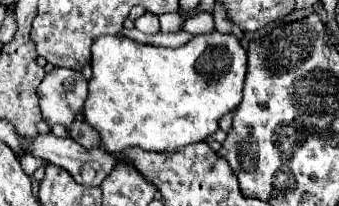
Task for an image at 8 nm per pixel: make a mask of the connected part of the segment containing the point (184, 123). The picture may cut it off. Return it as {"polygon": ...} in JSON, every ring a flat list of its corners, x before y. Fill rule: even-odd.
{"polygon":[[216,29,194,35,186,45,176,49,138,43,122,35,104,35,92,45,90,67,92,79,82,113,100,133,102,147,106,151,120,153,128,147,142,147,146,151,176,151,190,143,204,141,204,137,218,129,222,115,238,109,246,75,246,51,232,33,218,33]]}

